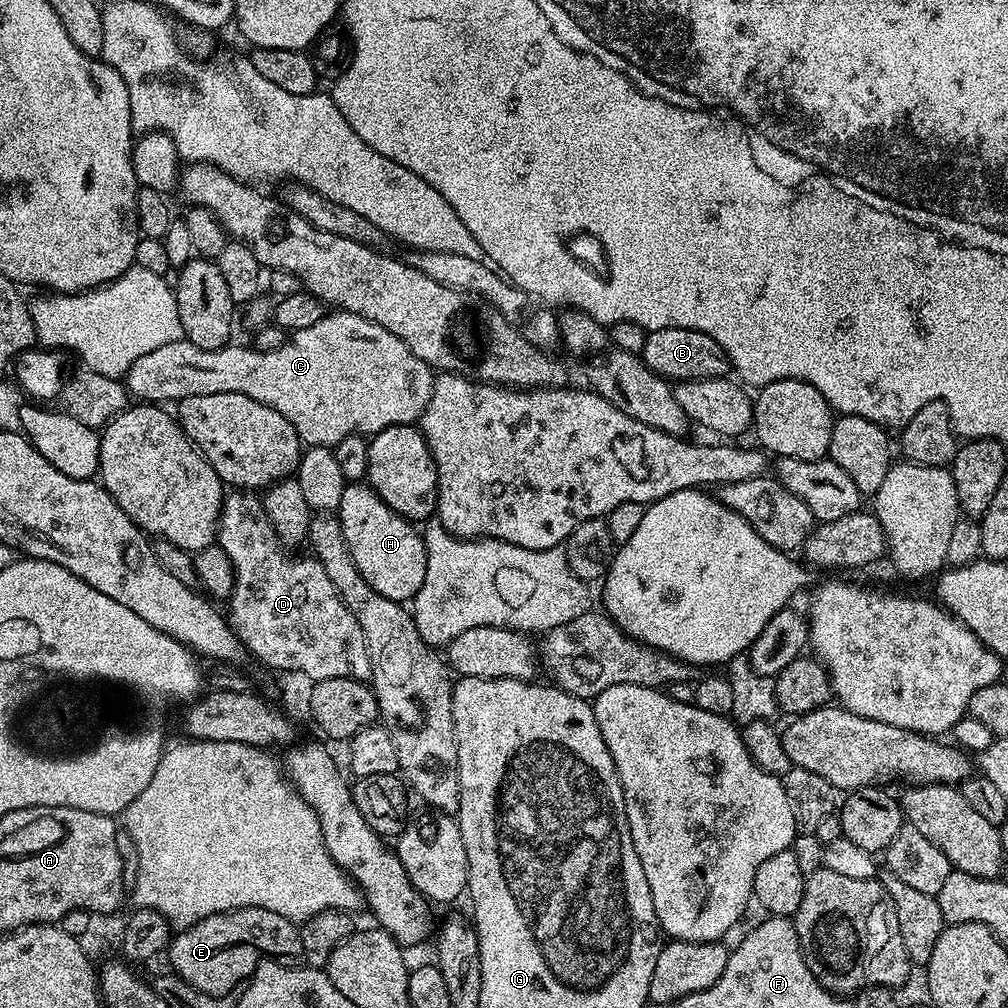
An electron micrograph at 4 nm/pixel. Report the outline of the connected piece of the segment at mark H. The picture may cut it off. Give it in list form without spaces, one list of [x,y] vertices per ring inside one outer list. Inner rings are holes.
[[[364,482],[345,483],[338,519],[350,558],[354,558],[354,566],[358,566],[358,574],[362,574],[362,578],[366,578],[366,582],[386,598],[401,602],[415,598],[426,578],[423,535],[417,529],[415,532],[412,529],[415,527],[404,517],[390,510],[390,506],[386,506],[376,491]]]

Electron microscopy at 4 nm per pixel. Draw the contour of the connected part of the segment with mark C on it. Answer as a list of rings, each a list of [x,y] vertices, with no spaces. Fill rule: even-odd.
[[[332,310],[325,314],[320,321],[315,322],[314,326],[293,331],[287,337],[284,345],[276,350],[270,350],[268,353],[257,352],[252,346],[247,346],[247,348],[229,346],[215,352],[214,350],[202,350],[198,346],[194,346],[194,342],[186,339],[178,342],[166,342],[166,346],[158,346],[158,350],[150,350],[150,354],[142,354],[142,358],[138,358],[138,362],[134,362],[134,366],[130,366],[130,370],[122,377],[122,383],[127,388],[129,397],[140,402],[164,402],[160,400],[179,402],[185,400],[187,396],[197,396],[198,394],[246,394],[250,398],[278,410],[278,414],[282,414],[282,418],[286,418],[286,422],[290,422],[290,426],[294,426],[294,430],[300,435],[300,439],[305,445],[327,448],[342,442],[342,438],[347,436],[359,434],[371,437],[390,426],[416,424],[430,402],[433,379],[433,369],[429,368],[426,362],[422,362],[422,358],[418,358],[418,354],[414,354],[410,350],[410,346],[406,346],[406,342],[402,342],[397,336],[390,334],[390,330],[386,330],[361,316],[355,316],[343,310]]]

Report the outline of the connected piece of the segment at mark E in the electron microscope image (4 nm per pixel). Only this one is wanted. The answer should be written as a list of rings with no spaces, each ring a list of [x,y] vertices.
[[[234,908],[230,912],[219,912],[177,931],[166,949],[167,956],[175,975],[211,996],[235,993],[251,977],[261,960],[274,960],[294,968],[304,958],[299,927],[282,918],[282,914],[274,914],[274,910],[261,908]]]

